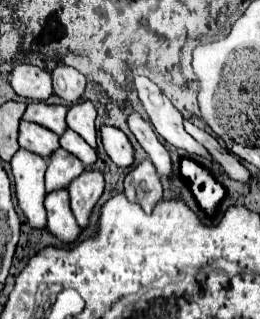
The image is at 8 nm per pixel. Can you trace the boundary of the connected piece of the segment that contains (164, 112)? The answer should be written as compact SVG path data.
M137 76L135 78L135 88L139 92L139 100L145 106L145 112L149 116L149 122L153 124L155 132L169 142L175 148L183 148L187 154L195 154L201 158L209 158L209 152L187 134L187 130L183 128L183 116L181 112L171 104L171 100L159 90L157 84L153 84L149 78L145 76Z

